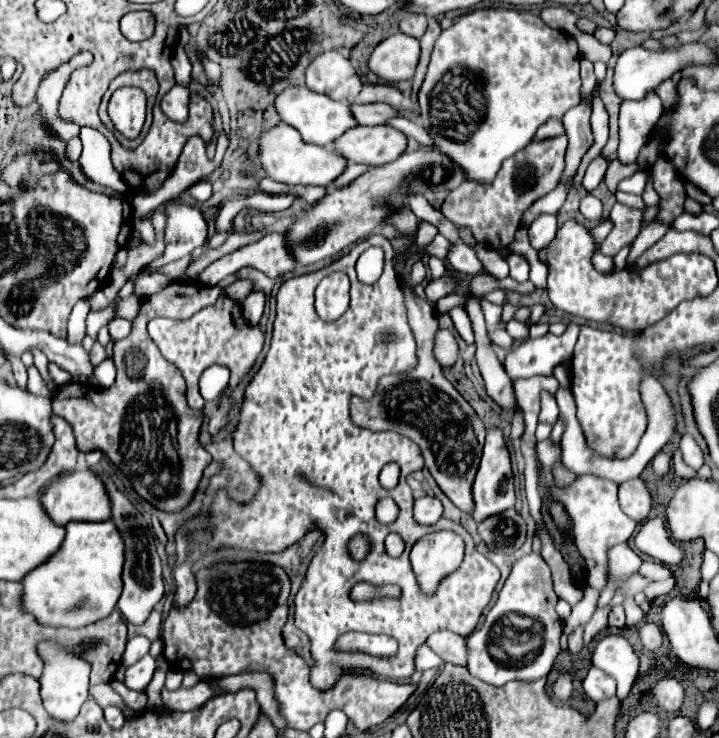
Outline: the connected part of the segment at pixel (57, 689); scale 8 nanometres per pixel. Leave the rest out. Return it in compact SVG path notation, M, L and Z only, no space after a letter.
M55 639L41 641L37 645L37 655L43 661L43 673L39 677L39 683L41 683L41 699L43 699L47 713L59 721L73 721L73 717L77 717L85 697L89 697L87 687L89 687L91 665L85 659L81 659L81 655L71 653Z

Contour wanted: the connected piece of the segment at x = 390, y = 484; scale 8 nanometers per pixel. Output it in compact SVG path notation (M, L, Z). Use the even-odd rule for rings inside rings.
M389 463L383 467L379 475L381 485L387 489L393 489L399 480L400 469L396 463Z

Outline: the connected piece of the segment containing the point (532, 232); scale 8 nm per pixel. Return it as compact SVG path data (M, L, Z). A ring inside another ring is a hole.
M539 215L531 225L529 225L529 241L531 247L541 251L547 247L557 233L557 219L555 215Z

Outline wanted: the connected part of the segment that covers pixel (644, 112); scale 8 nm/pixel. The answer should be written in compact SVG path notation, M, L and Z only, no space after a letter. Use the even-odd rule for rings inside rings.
M649 91L639 101L623 101L619 111L619 163L629 165L637 161L639 149L647 143L651 129L663 113L661 99Z

